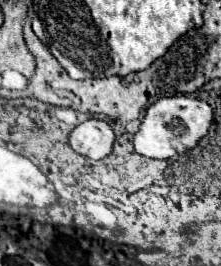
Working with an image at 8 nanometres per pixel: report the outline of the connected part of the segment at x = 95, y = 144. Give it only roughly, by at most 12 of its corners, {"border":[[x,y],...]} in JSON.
{"border":[[105,120],[71,132],[71,148],[101,160],[113,152],[115,132]]}

